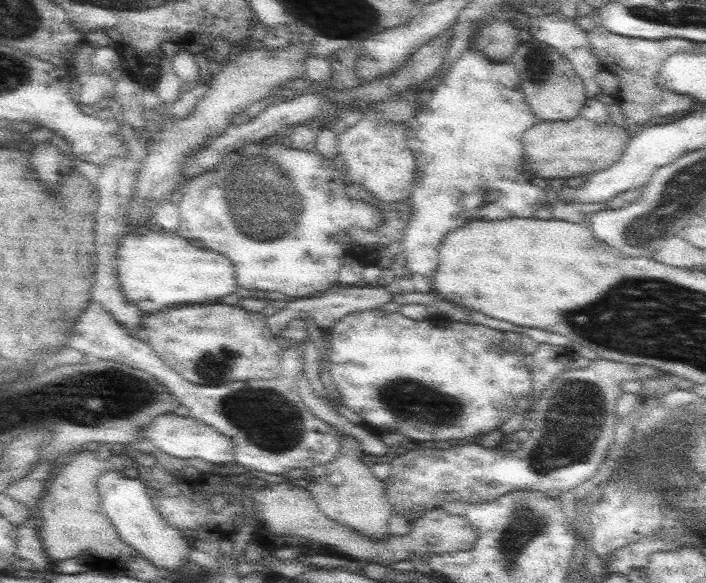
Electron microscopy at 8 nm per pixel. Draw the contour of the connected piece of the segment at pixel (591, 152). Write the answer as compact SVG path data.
M581 114L572 120L540 119L523 134L523 163L530 174L542 178L587 177L614 164L629 145L630 137L627 126L617 125L612 119L602 124L588 120Z

